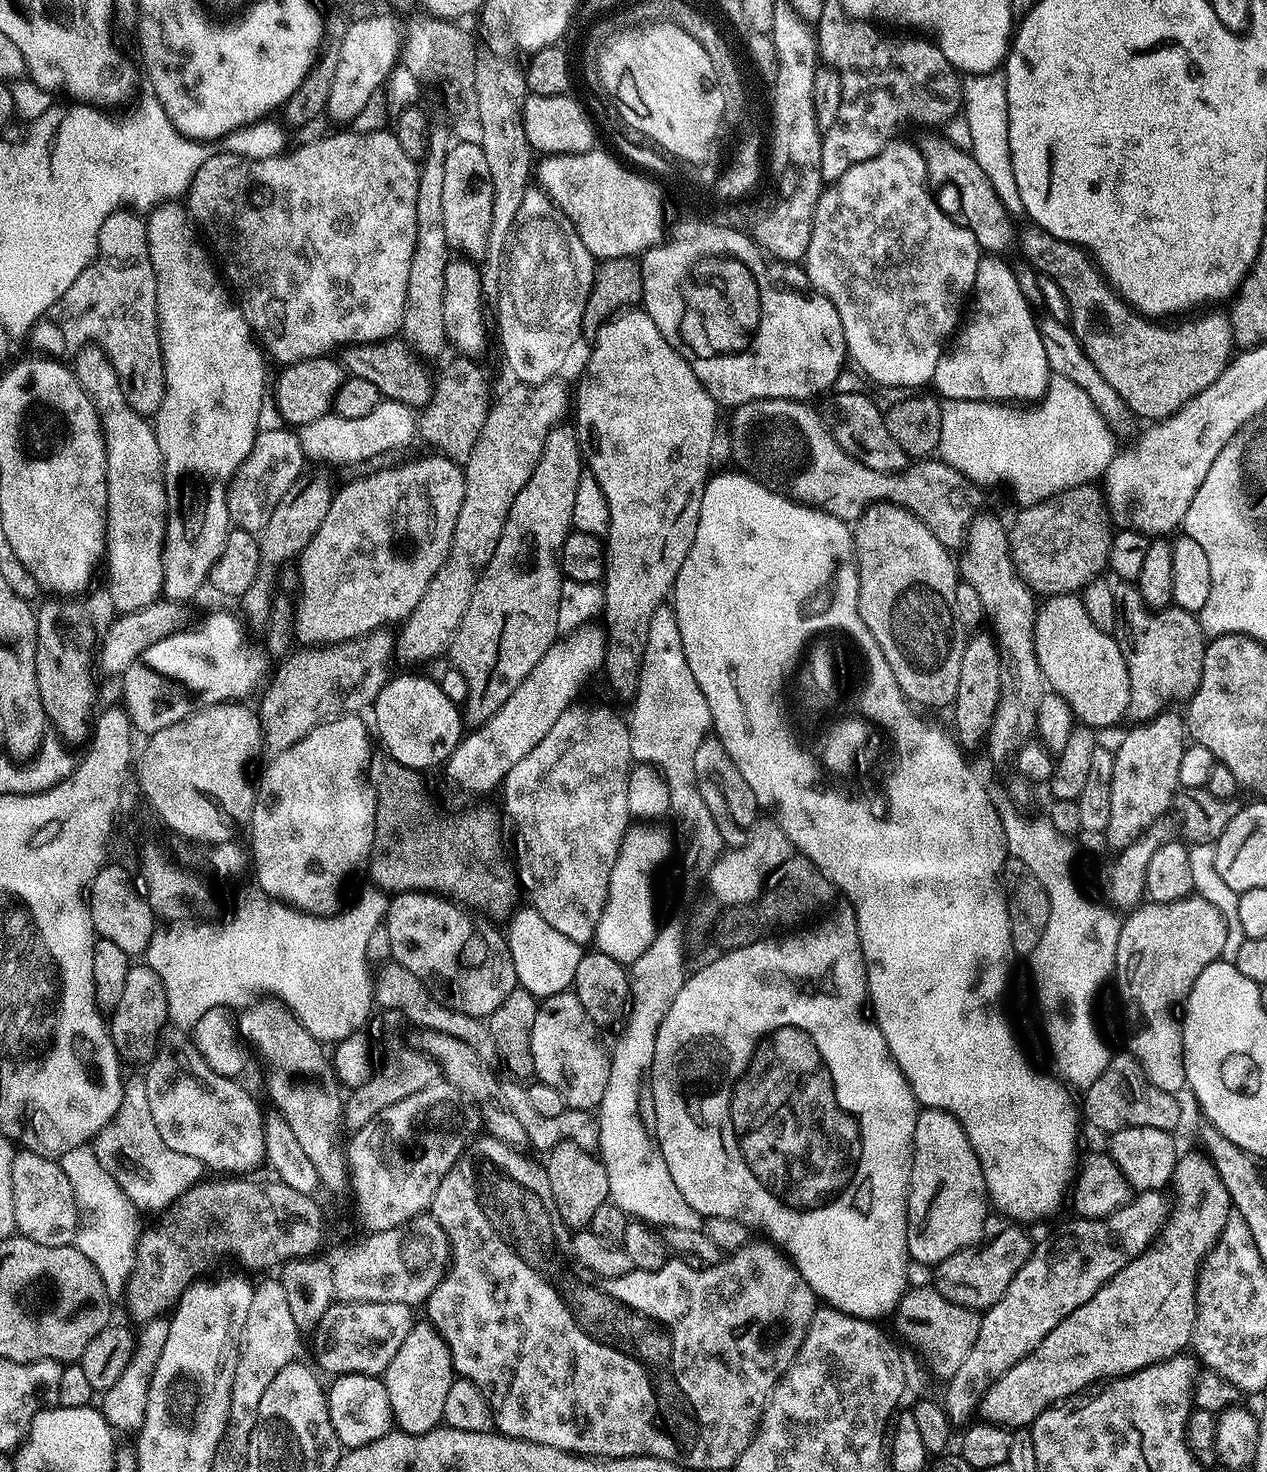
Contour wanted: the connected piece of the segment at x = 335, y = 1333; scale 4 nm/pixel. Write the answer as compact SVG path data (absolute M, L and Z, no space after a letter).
M334 1302L322 1314L314 1333L316 1364L321 1373L337 1376L380 1376L390 1366L398 1346L410 1334L413 1309L398 1302Z

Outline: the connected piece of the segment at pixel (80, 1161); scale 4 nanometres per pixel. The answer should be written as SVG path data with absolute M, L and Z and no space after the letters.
M91 1147L75 1148L67 1152L62 1157L62 1167L68 1181L72 1183L72 1194L76 1197L79 1211L87 1217L77 1231L74 1247L82 1250L82 1254L94 1262L109 1293L121 1293L136 1264L136 1242L142 1231L142 1224L136 1221L138 1209L129 1203L115 1178L99 1164Z

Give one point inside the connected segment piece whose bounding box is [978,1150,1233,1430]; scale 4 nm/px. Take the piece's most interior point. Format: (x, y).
(1145, 1314)

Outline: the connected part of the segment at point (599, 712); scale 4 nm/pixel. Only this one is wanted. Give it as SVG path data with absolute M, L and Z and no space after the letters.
M572 703L562 714L562 718L558 718L558 722L554 722L554 726L550 726L546 738L542 738L542 742L538 742L538 746L534 746L534 750L530 750L530 754L526 754L526 758L522 758L522 762L518 762L518 766L514 766L514 770L510 770L510 774L504 777L502 785L504 804L502 803L502 808L507 817L510 820L512 818L513 822L516 823L516 830L519 833L516 840L516 852L514 848L515 857L516 854L520 857L520 864L518 860L518 880L521 887L527 893L530 892L531 907L554 930L568 935L570 939L582 946L586 944L586 940L591 941L593 939L599 918L603 914L604 904L608 901L611 871L614 870L615 860L618 858L624 835L628 832L630 821L633 819L633 814L627 806L627 780L634 761L630 750L630 734L625 717L623 715L620 717L618 713L611 712L610 709L603 708L600 704L580 703Z

